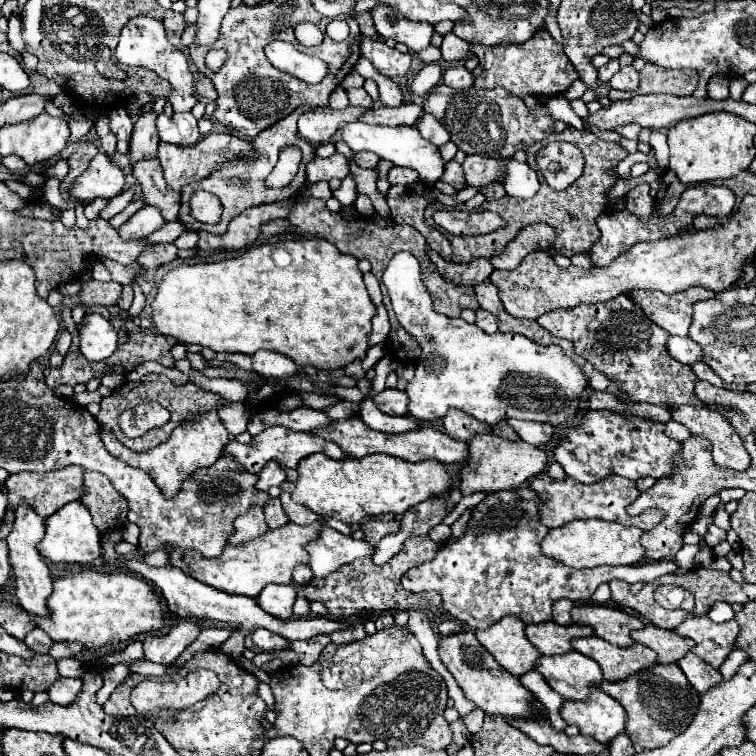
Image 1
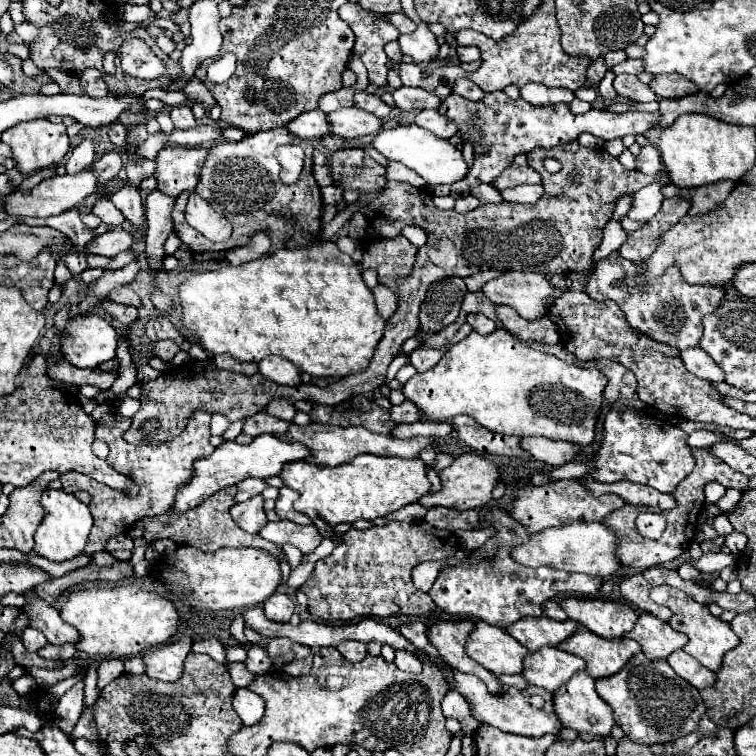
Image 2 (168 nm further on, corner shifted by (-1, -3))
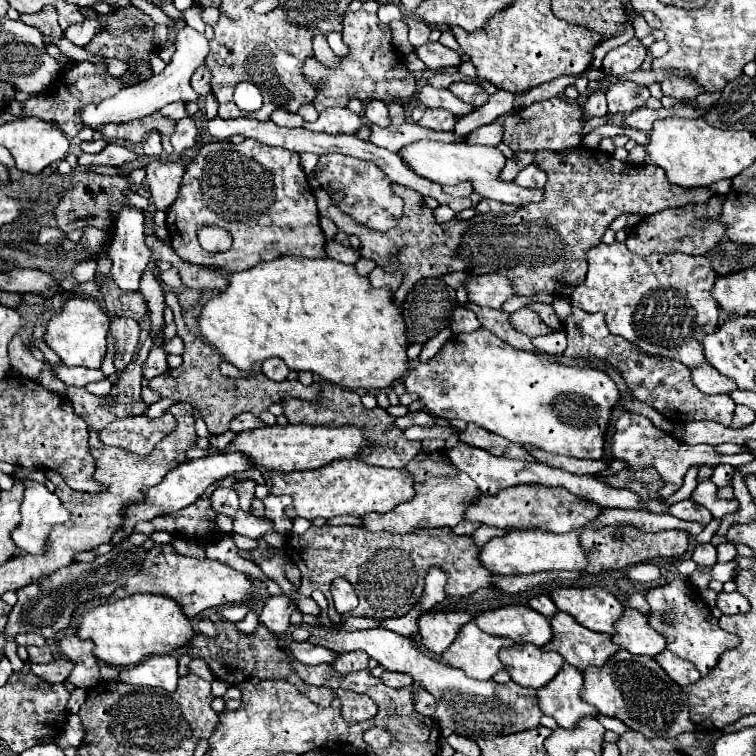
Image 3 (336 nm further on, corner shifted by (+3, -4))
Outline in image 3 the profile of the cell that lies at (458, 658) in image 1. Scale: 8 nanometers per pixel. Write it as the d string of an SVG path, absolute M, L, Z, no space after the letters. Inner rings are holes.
M468 610L456 612L426 612L420 616L420 636L422 644L436 654L442 654L452 640L456 638L458 630L472 620Z

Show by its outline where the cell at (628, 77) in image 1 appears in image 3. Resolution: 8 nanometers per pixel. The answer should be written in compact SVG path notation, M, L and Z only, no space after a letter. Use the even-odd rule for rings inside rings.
M616 82L610 84L608 92L606 92L606 100L608 100L608 112L610 114L628 114L634 108L640 108L646 104L646 100L650 98L648 88L640 88L634 82Z

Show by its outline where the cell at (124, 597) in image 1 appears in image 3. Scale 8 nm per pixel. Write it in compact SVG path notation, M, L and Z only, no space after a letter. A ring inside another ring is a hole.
M132 594L84 612L76 634L82 640L92 640L96 644L94 654L98 660L122 668L134 666L152 654L170 654L176 648L186 646L196 632L176 600L158 594Z

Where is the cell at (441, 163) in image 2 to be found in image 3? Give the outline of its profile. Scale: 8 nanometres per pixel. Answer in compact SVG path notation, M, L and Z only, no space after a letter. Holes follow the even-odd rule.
M420 140L414 144L408 144L400 150L402 160L414 170L418 176L428 178L432 182L438 182L440 186L456 186L458 182L470 182L474 192L480 194L480 198L490 198L498 200L504 204L514 204L514 206L526 206L530 202L540 202L542 200L542 190L532 190L532 188L522 188L514 182L504 182L500 180L500 172L504 168L507 158L496 148L496 146L472 146L472 144L442 144L442 142L432 142L432 140Z

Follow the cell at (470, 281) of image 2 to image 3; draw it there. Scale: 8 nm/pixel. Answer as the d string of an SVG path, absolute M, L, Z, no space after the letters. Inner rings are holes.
M448 272L446 276L440 276L442 282L446 282L448 286L452 286L456 290L456 298L460 304L466 304L468 298L466 298L466 292L464 292L464 280L466 280L466 272Z

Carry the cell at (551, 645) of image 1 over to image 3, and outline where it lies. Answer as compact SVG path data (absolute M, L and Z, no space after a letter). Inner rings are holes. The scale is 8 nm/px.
M512 604L496 610L480 612L476 618L480 630L492 636L508 636L518 644L534 644L542 648L552 638L552 628L548 618L534 612L528 606Z

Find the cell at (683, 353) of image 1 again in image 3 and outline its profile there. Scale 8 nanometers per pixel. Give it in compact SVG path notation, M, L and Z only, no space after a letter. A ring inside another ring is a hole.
M708 362L702 364L700 368L692 370L692 382L694 386L698 386L700 392L704 394L730 394L732 390L736 390L738 386L728 378L722 376L714 366L710 366Z

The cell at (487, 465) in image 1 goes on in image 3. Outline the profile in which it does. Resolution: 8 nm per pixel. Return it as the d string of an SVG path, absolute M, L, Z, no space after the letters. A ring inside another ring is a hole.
M458 472L454 478L430 478L424 484L414 484L414 498L408 502L398 504L394 510L386 512L386 514L366 514L362 516L362 526L368 532L390 532L390 534L406 534L406 532L414 532L418 528L442 528L442 526L456 526L462 516L464 510L470 502L476 500L476 496L480 494L478 486L474 484L474 480L470 476L466 476L464 472Z

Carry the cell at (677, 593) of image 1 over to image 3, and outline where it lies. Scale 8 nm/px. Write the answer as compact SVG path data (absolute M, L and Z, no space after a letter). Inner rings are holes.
M674 578L664 586L656 586L646 592L646 600L650 604L648 624L666 638L666 648L672 654L690 660L702 676L706 676L718 664L722 652L740 644L738 636L728 634L718 626L718 618L712 616L710 608L702 602L698 590L690 586L688 580Z

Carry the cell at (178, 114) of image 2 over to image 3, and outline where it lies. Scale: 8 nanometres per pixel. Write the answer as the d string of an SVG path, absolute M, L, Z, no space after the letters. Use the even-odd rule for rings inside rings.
M184 118L184 120L178 120L176 124L176 130L174 134L170 136L170 142L174 146L174 152L176 154L182 154L184 150L192 148L196 144L196 126L192 122L192 118Z

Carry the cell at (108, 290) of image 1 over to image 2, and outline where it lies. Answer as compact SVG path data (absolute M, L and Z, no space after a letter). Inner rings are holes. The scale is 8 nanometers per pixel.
M120 287L120 289L114 289L108 299L116 301L116 303L124 303L124 305L134 305L138 307L140 305L140 297L130 289L130 287Z

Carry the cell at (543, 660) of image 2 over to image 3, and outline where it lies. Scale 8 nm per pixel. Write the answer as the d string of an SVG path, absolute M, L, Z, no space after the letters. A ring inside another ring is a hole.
M514 644L512 648L502 648L500 660L516 684L530 688L548 684L564 664L560 654L542 652L534 644Z

